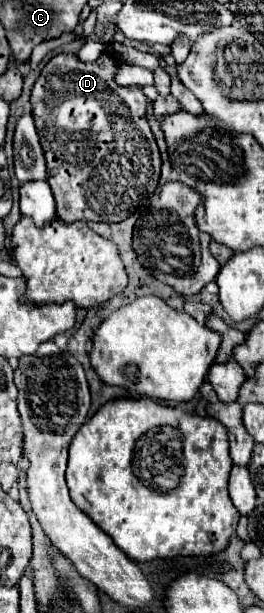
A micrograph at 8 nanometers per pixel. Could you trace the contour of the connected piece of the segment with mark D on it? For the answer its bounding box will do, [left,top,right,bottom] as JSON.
[33,53,161,223]

